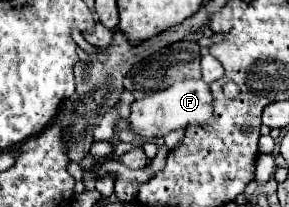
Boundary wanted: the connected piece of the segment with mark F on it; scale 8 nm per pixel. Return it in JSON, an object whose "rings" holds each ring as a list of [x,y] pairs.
{"rings":[[[187,79],[187,81],[177,81],[173,83],[169,89],[159,91],[159,93],[149,93],[143,99],[135,101],[131,105],[131,113],[129,113],[129,129],[145,139],[155,139],[155,137],[163,137],[169,131],[175,131],[177,127],[187,127],[189,123],[205,123],[209,119],[209,115],[213,115],[213,107],[211,107],[211,91],[209,85],[201,79]]]}

